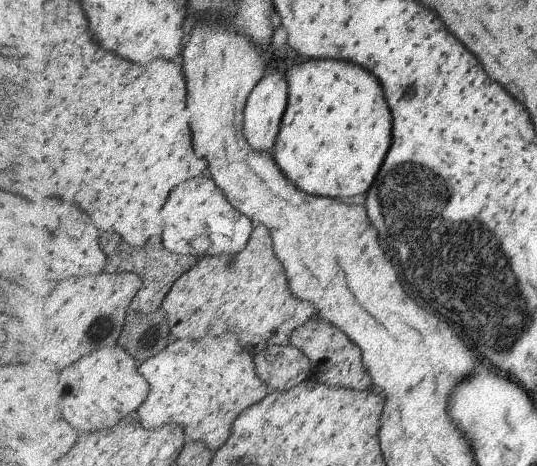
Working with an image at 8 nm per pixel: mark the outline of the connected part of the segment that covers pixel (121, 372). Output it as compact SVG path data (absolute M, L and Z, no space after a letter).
M119 345L98 349L82 357L59 373L58 379L63 388L63 415L81 433L118 426L128 415L139 411L152 390L150 380L139 373L135 356Z

